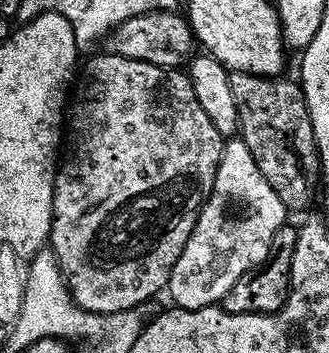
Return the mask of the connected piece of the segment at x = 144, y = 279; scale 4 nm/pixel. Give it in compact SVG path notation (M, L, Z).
M112 53L104 54L97 55L86 63L84 60L79 78L71 91L71 102L67 107L67 134L63 139L63 154L60 156L57 176L53 182L53 220L48 246L57 258L73 302L85 311L110 315L140 308L140 303L147 302L152 295L157 295L160 291L162 294L168 288L171 269L175 261L179 261L179 253L183 253L183 245L187 245L187 237L191 237L191 229L195 229L197 212L201 210L213 188L215 169L219 169L219 157L223 157L226 136L221 135L219 129L215 129L211 117L207 117L206 111L199 106L199 97L195 97L195 89L184 70L151 65L147 61L135 61Z

